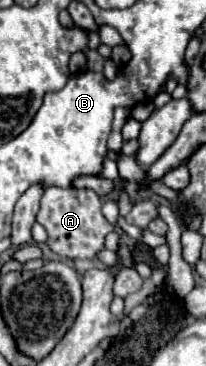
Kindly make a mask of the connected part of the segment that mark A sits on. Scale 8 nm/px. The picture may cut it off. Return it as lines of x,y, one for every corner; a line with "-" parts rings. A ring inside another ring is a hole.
48,187
42,195
42,205
36,221
46,229
46,245
68,259
94,259
104,249
104,239
114,225
102,215
102,201
92,189
64,189

